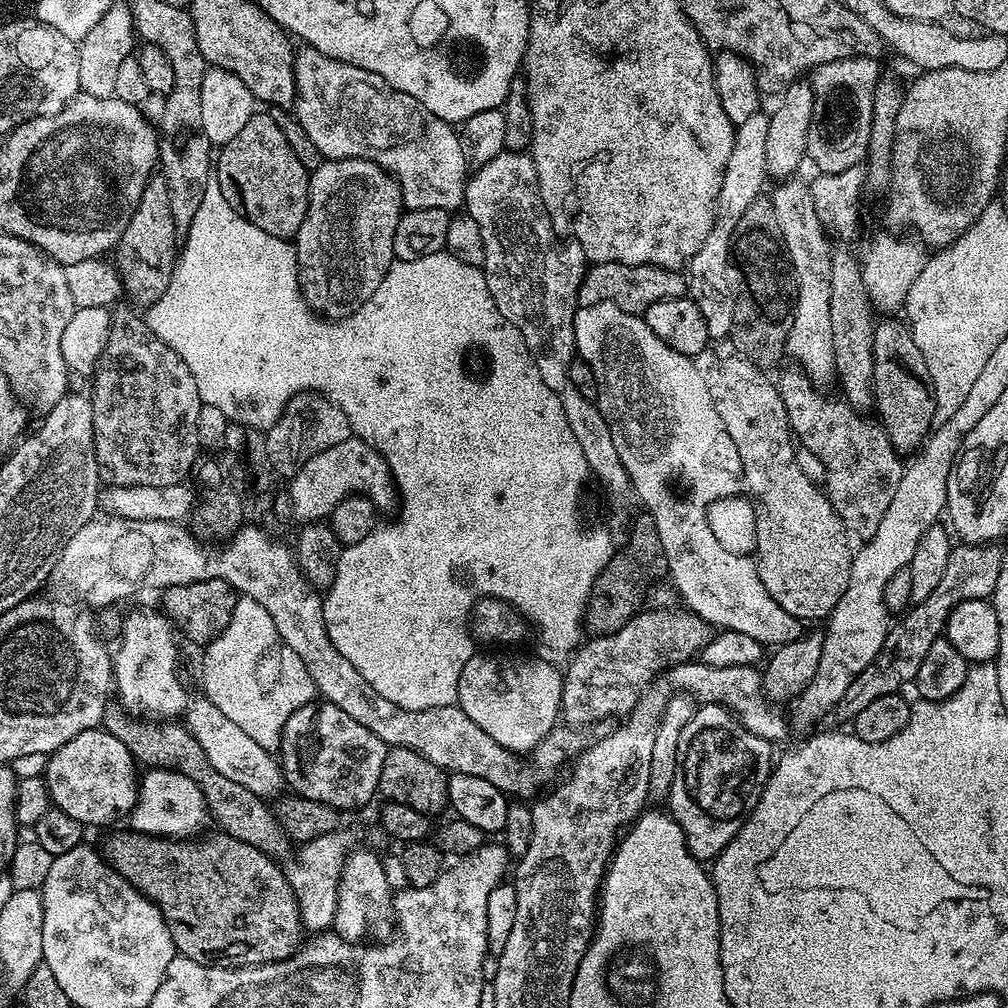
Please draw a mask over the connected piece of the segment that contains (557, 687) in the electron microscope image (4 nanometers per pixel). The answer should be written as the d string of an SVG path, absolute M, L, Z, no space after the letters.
M474 654L462 666L456 704L498 746L513 754L531 754L561 719L563 689L561 669L556 669L548 660L539 660L536 656Z

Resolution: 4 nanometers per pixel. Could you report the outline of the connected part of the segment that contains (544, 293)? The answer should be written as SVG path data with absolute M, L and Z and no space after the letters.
M503 150L497 154L496 157L490 158L486 163L479 165L479 167L469 175L468 183L464 186L463 207L466 209L466 213L468 213L470 218L474 218L474 221L477 222L479 233L482 234L482 246L485 247L485 258L482 269L485 274L486 285L490 288L490 294L493 295L494 302L497 303L498 309L501 310L503 317L505 317L507 321L512 322L521 332L521 336L525 340L526 348L529 350L530 355L533 356L534 364L538 368L538 373L542 376L542 381L546 382L546 386L548 386L554 394L560 396L562 408L566 414L566 421L569 422L570 429L572 429L574 437L578 440L578 446L582 446L583 457L586 458L586 462L588 463L589 473L594 477L594 480L600 483L601 490L608 495L608 500L612 503L613 510L616 512L622 511L623 508L627 506L628 496L630 500L630 493L632 492L632 483L626 474L626 466L622 466L622 458L618 458L618 449L614 447L614 438L610 438L610 426L606 422L606 418L600 413L599 408L596 407L593 401L587 400L587 398L575 388L574 382L570 380L570 374L568 373L568 364L571 363L576 356L576 343L574 342L572 319L576 317L579 286L581 280L584 278L586 269L586 261L582 246L578 246L578 242L574 239L561 238L556 235L556 232L552 228L550 218L544 209L544 203L542 202L540 191L538 190L538 178L534 170L534 162L528 152L510 152Z

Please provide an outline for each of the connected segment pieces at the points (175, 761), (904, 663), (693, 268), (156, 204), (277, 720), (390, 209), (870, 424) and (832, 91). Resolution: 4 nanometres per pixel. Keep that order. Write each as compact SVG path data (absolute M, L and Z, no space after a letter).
M110 706L104 712L102 724L107 732L114 734L124 743L126 750L130 750L133 760L148 768L174 768L178 774L186 774L190 782L197 784L204 795L209 817L220 827L217 829L223 835L238 838L262 850L277 862L289 859L294 842L284 831L277 813L273 809L271 812L267 808L266 800L258 794L252 794L244 786L230 782L225 775L218 774L206 758L202 746L192 737L183 723L137 722L123 708Z
M963 542L953 547L938 586L931 591L924 602L913 605L905 613L902 626L893 625L889 629L878 656L870 662L869 666L866 666L862 674L850 682L849 689L836 703L834 716L846 724L851 723L872 701L882 696L899 693L903 689L902 686L911 685L915 681L918 668L926 658L927 651L945 633L949 614L953 612L954 607L971 600L988 600L996 591L1000 563L1006 555L1005 549L996 547L1000 546L995 543L965 544Z
M764 110L756 111L746 118L746 122L735 125L734 128L734 150L730 150L730 159L727 160L722 174L722 186L718 190L716 199L716 213L710 226L710 234L706 234L706 242L702 242L702 250L694 254L686 265L686 279L688 281L687 295L702 310L702 318L706 318L706 330L709 341L727 341L732 334L732 323L734 322L734 306L736 305L737 281L734 279L734 253L732 250L732 235L738 226L738 218L750 210L750 206L761 199L766 181L764 170L764 139L766 138L766 126L768 125L769 113Z
M156 174L142 190L134 214L114 249L116 272L133 305L150 305L163 294L176 268L177 255L178 229L174 226L174 214L170 214L170 190L163 175Z
M249 596L237 599L230 614L230 622L213 640L207 641L205 648L208 649L204 652L204 665L200 668L200 676L204 679L203 695L214 706L218 706L243 733L250 734L266 751L275 753L280 746L280 735L286 726L286 718L290 718L294 710L313 703L318 696L314 682L302 666L298 654L284 647L276 634L274 618L270 618L261 604Z
M363 156L358 158L342 158L341 160L325 159L317 169L310 172L308 177L308 205L306 206L306 214L302 218L302 226L295 234L294 247L296 249L296 272L300 276L300 291L304 293L304 300L313 312L323 314L328 318L348 316L374 294L375 288L382 282L387 268L391 266L394 259L392 254L394 250L394 230L398 226L401 215L400 186L376 163L375 159Z
M791 367L781 374L780 380L778 379L782 406L788 415L791 435L798 441L799 447L810 450L810 454L815 454L821 460L824 467L822 488L828 501L832 503L832 510L843 522L845 532L855 539L857 536L857 541L868 540L874 534L874 530L878 530L878 525L882 523L882 518L890 507L890 501L894 498L894 490L898 490L905 461L884 433L884 427L880 423L875 419L867 420L864 417L867 415L849 406L843 398L827 396L824 390L813 385L812 379L800 371L799 367Z
M861 57L846 58L820 64L811 69L810 83L816 101L810 118L810 130L806 134L806 156L820 167L821 173L841 172L857 167L865 159L868 152L868 135L870 134L870 118L872 117L872 87L876 85L882 75L882 69L872 58L863 61L864 68L856 69L862 64Z

